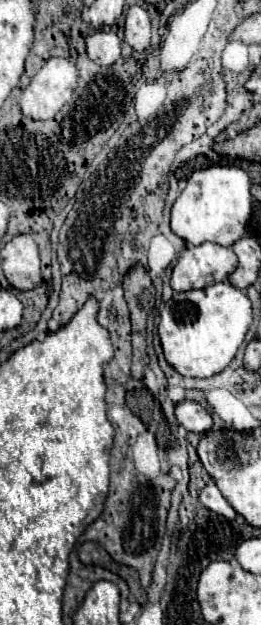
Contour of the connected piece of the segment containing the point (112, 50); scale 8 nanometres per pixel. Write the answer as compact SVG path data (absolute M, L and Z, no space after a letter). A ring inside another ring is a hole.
M106 29L88 35L86 49L88 49L88 57L104 67L110 67L116 63L116 59L120 59L120 39L116 37L116 33Z

